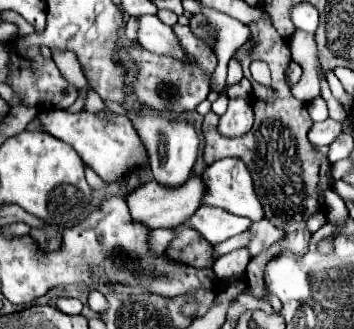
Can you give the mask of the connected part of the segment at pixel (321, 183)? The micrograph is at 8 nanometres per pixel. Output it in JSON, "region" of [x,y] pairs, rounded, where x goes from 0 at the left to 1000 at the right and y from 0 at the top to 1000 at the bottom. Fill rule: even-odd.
{"region":[[[723,67],[723,73],[712,73],[712,85],[729,91],[718,146],[689,152],[684,164],[667,164],[667,176],[684,182],[689,231],[712,249],[712,267],[718,267],[712,322],[718,322],[723,371],[701,407],[689,407],[678,419],[638,419],[610,389],[616,353],[605,340],[582,347],[576,377],[571,377],[571,401],[582,419],[576,486],[582,486],[582,498],[599,498],[605,486],[621,486],[638,474],[667,474],[667,480],[689,486],[712,541],[718,541],[723,584],[729,584],[734,614],[746,626],[751,663],[774,687],[808,699],[808,723],[797,736],[763,748],[734,778],[712,784],[695,815],[706,894],[729,900],[729,906],[751,906],[768,924],[768,936],[785,936],[791,912],[780,912],[780,900],[763,900],[763,888],[751,888],[746,815],[774,778],[797,772],[802,760],[831,766],[831,699],[864,699],[864,669],[876,663],[876,650],[910,638],[910,626],[915,626],[910,584],[927,571],[927,547],[921,547],[927,486],[898,456],[887,456],[887,444],[870,432],[864,407],[881,383],[881,365],[870,353],[870,328],[859,310],[825,298],[819,261],[808,255],[802,219],[808,219],[814,195],[825,188],[825,176],[819,176],[814,140],[802,134],[802,116],[757,67]],[[712,182],[746,182],[763,201],[763,213],[768,213],[768,255],[763,261],[740,261],[723,243],[712,243],[712,231],[701,219],[701,201]]]}

